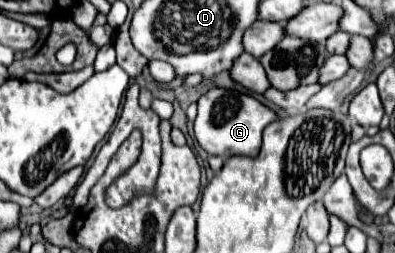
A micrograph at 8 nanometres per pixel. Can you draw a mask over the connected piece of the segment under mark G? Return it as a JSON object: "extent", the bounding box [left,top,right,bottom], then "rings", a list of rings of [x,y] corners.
{"extent":[194,89,276,155],"rings":[[[210,89],[198,99],[198,117],[194,121],[194,135],[208,155],[256,155],[260,151],[262,131],[276,119],[276,113],[250,95],[226,89]]]}

